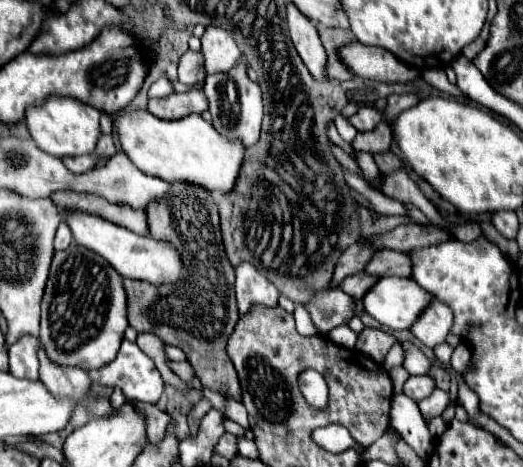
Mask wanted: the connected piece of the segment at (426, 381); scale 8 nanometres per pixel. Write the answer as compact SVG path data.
M409 376L409 380L403 384L403 394L413 398L415 402L427 398L433 392L435 384L429 376Z

